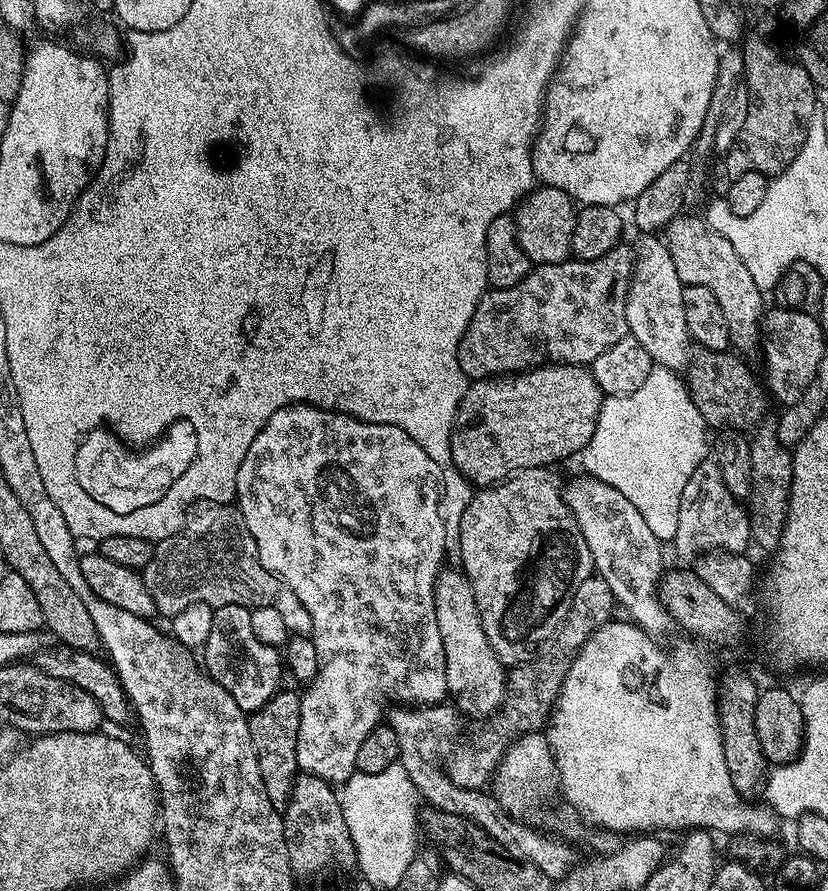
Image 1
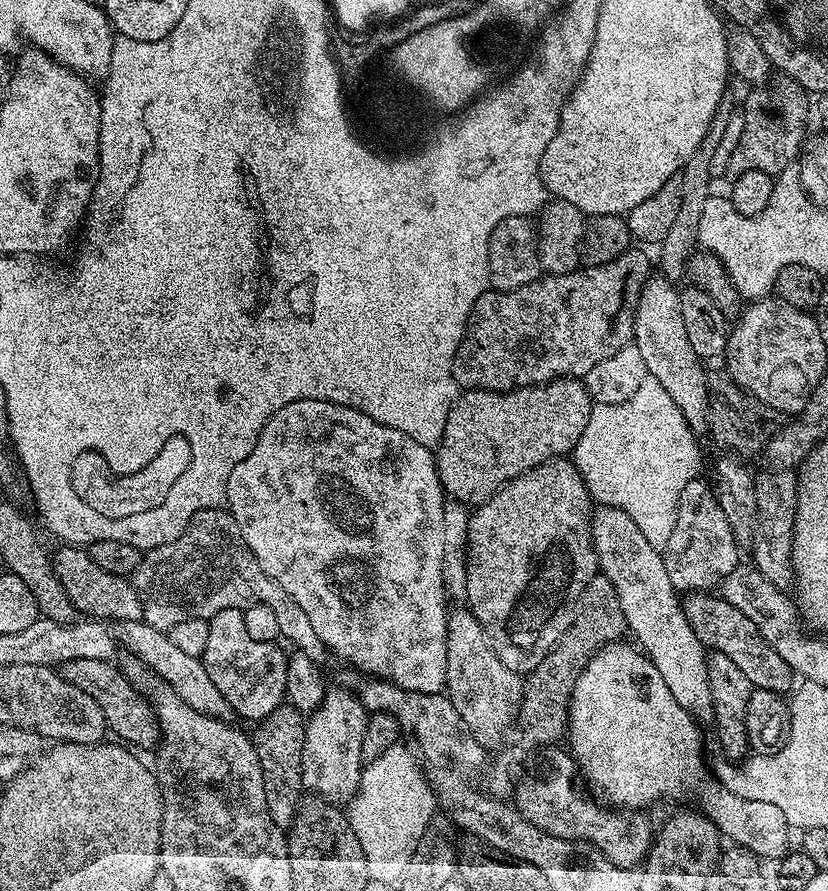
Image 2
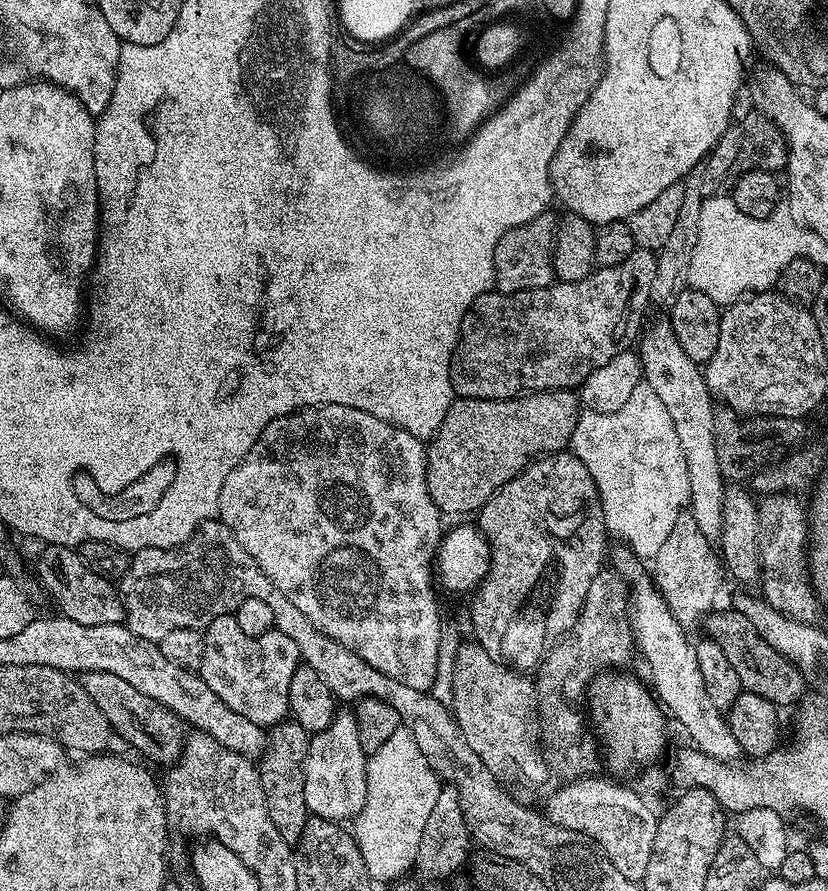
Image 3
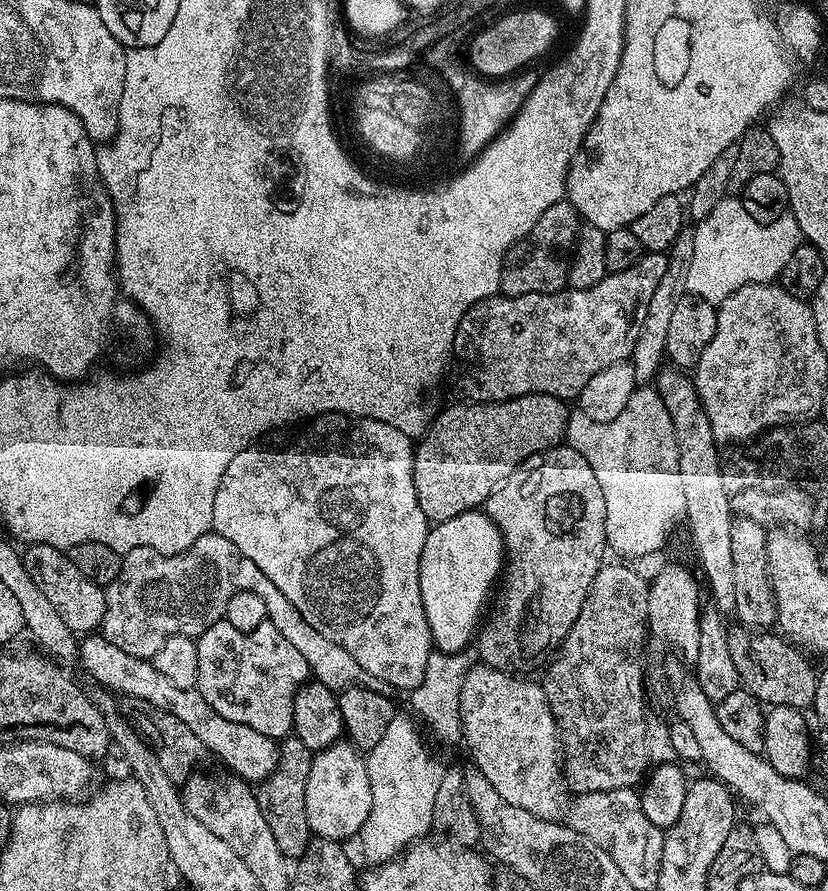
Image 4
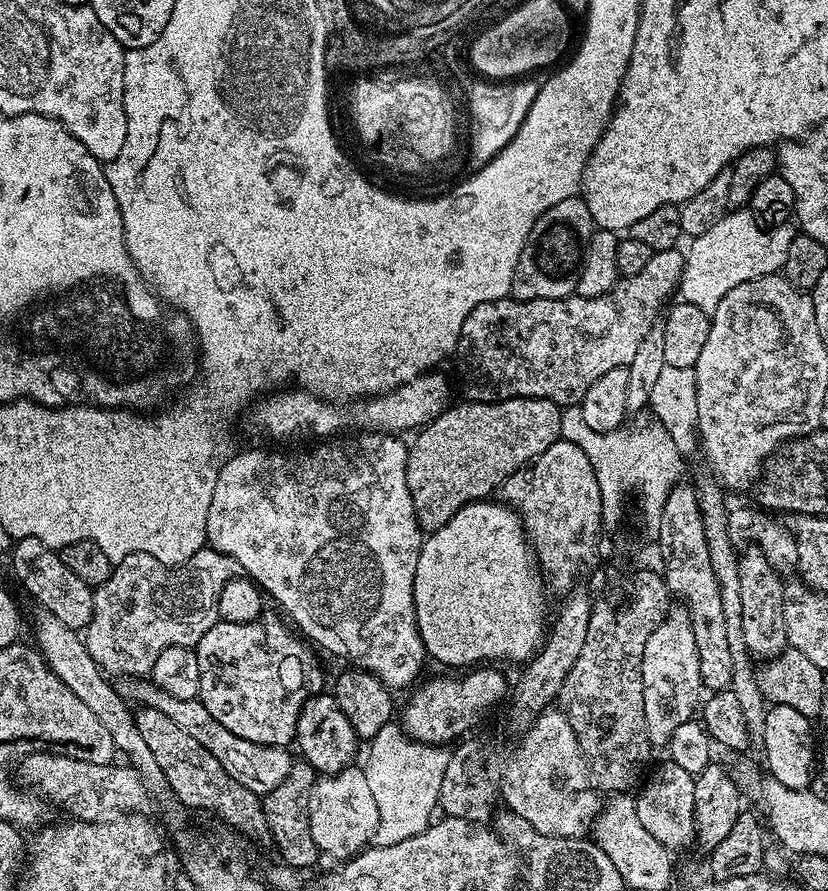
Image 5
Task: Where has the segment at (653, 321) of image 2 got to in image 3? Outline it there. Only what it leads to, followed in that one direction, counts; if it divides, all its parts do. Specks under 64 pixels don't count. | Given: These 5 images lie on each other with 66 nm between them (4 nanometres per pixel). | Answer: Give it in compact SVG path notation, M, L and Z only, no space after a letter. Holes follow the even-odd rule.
M664 324L658 327L650 338L645 338L641 339L638 348L641 373L645 385L654 390L654 394L658 395L662 406L666 406L670 418L674 420L678 442L681 443L683 457L686 458L687 476L690 478L689 511L698 523L698 528L702 530L702 534L711 540L719 539L726 481L721 473L721 464L717 457L716 414L718 408L714 403L713 394L704 380L701 365L686 358L686 350L682 350L669 325Z

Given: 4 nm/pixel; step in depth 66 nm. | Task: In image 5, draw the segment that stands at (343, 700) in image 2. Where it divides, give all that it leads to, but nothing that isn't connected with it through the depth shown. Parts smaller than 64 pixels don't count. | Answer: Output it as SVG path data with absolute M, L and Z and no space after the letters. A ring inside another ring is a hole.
M349 766L340 772L329 772L321 775L316 781L314 790L310 794L310 838L314 838L317 853L333 856L336 862L351 860L359 852L369 847L370 841L378 826L378 807L374 800L373 792L366 782L363 767Z

